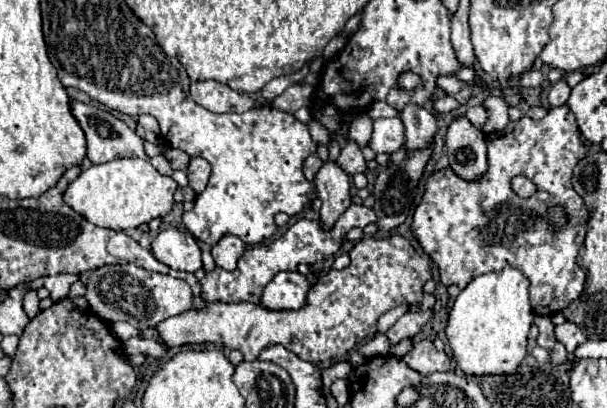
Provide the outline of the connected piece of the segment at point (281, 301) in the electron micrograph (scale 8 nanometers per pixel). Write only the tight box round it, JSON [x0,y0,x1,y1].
[261,271,311,309]

